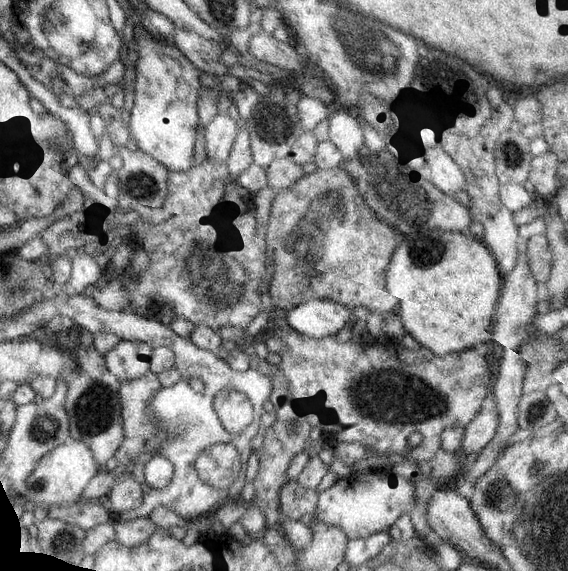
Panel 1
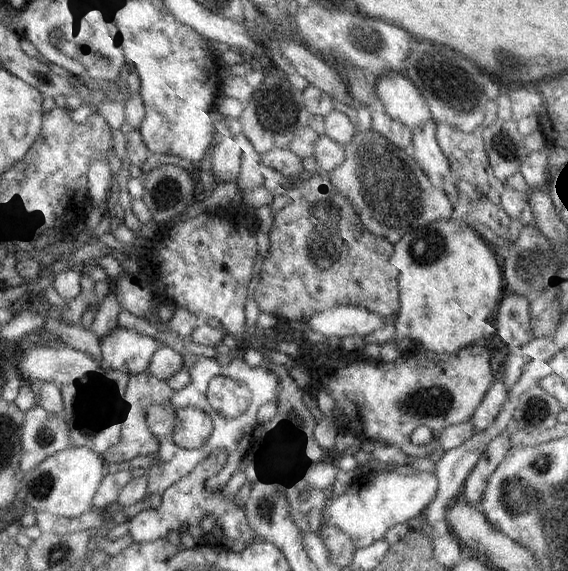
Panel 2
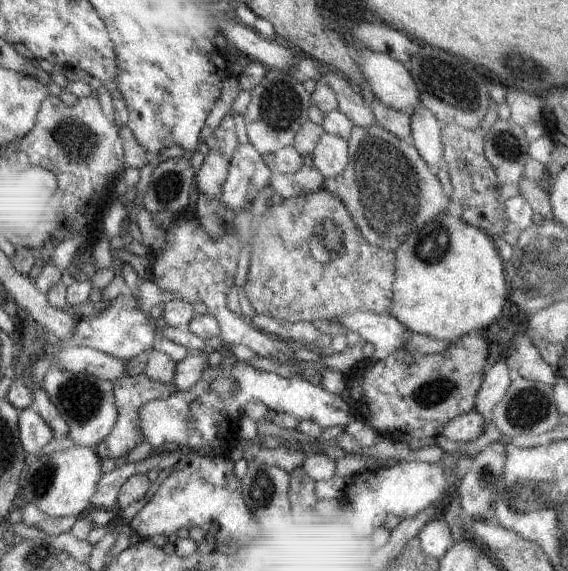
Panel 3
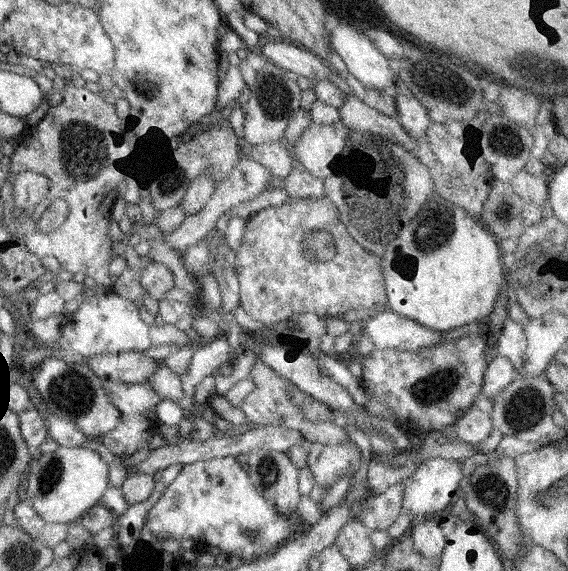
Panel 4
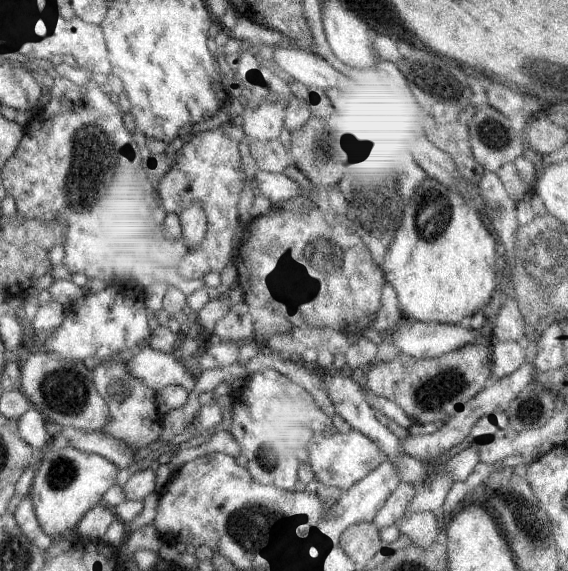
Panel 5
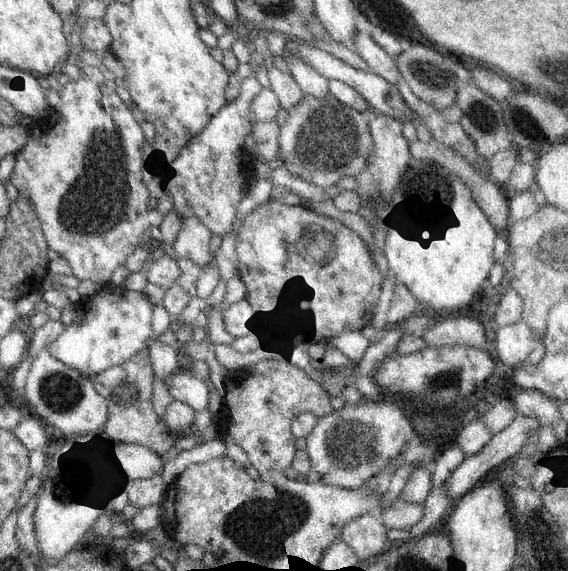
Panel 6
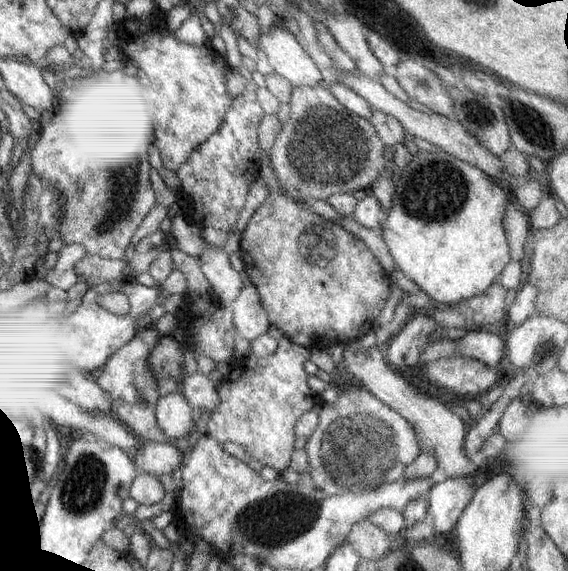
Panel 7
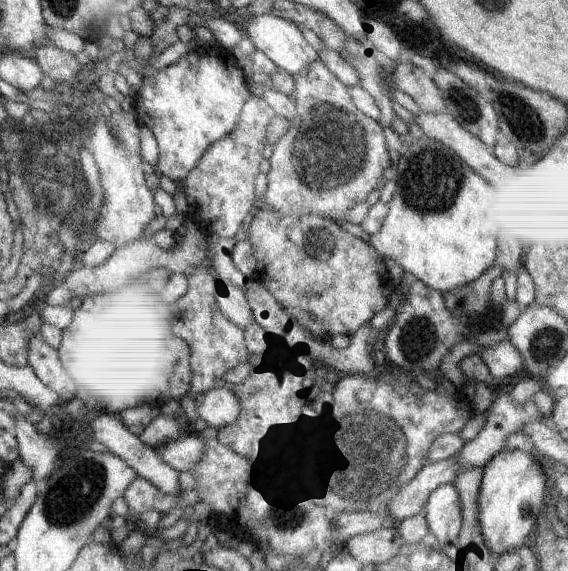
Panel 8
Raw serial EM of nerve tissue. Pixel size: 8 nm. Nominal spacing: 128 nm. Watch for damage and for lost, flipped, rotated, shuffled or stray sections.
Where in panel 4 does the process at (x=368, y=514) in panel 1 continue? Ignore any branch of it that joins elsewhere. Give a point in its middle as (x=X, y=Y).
(x=436, y=484)

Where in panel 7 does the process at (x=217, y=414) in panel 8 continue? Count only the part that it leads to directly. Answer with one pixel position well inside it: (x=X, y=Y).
(x=199, y=391)

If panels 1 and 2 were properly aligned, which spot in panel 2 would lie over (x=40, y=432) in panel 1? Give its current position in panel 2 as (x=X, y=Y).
(x=44, y=436)

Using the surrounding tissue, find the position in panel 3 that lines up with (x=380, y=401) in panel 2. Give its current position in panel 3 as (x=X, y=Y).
(x=374, y=396)

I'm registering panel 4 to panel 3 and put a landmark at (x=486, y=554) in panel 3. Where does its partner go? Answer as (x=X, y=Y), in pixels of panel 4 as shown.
(x=484, y=555)

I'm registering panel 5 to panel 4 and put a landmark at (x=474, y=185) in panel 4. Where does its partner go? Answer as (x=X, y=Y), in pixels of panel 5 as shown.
(x=471, y=184)

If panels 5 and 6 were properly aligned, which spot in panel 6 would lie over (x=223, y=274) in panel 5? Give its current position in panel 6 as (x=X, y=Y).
(x=220, y=268)

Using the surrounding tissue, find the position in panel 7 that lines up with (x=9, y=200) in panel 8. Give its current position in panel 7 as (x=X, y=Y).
(x=13, y=204)

